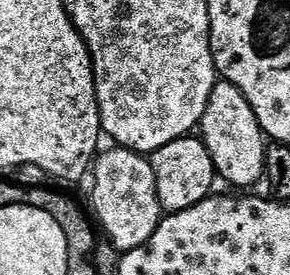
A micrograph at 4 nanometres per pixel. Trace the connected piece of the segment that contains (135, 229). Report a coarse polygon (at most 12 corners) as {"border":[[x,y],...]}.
{"border":[[111,149],[90,174],[99,229],[147,246],[162,211],[151,161]]}

